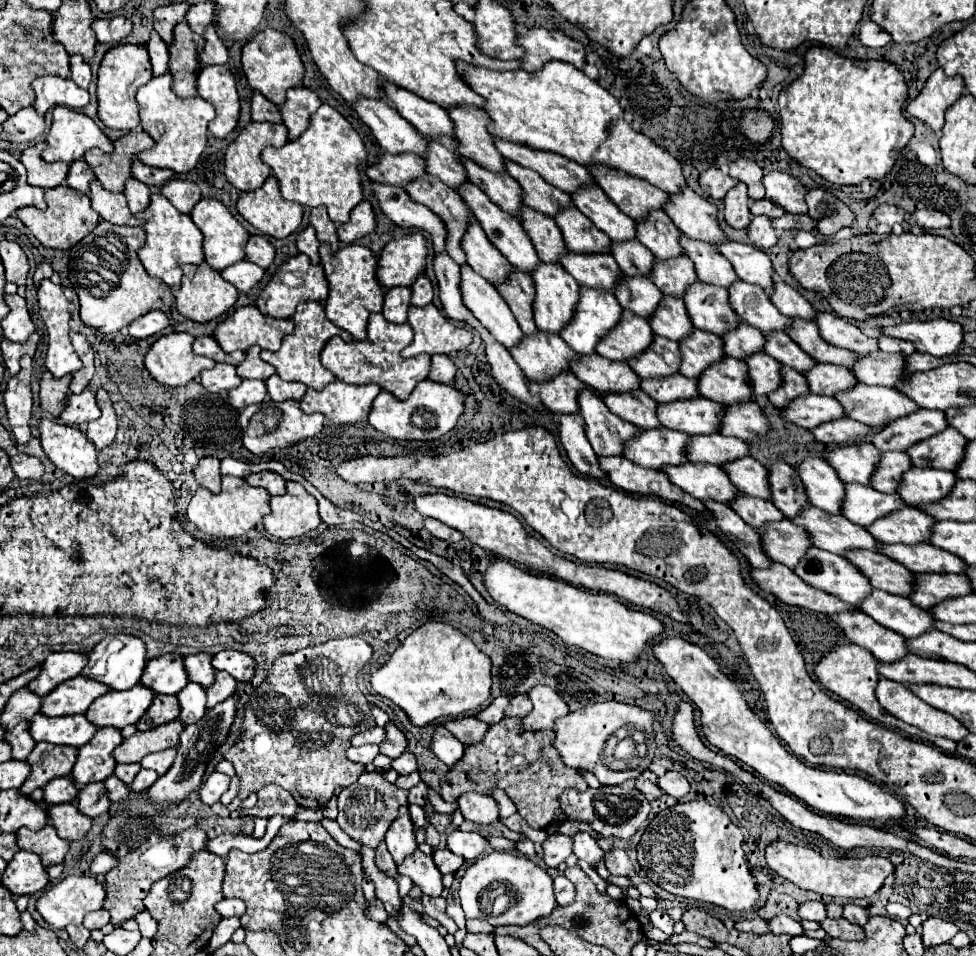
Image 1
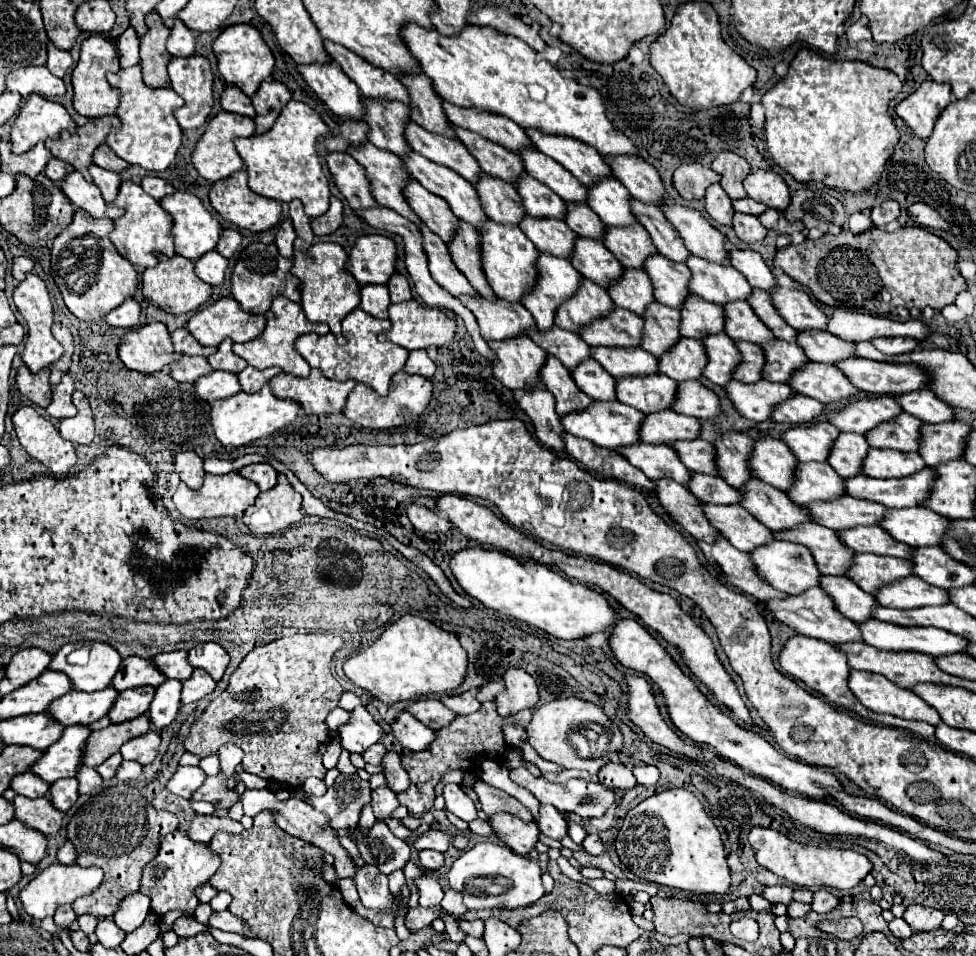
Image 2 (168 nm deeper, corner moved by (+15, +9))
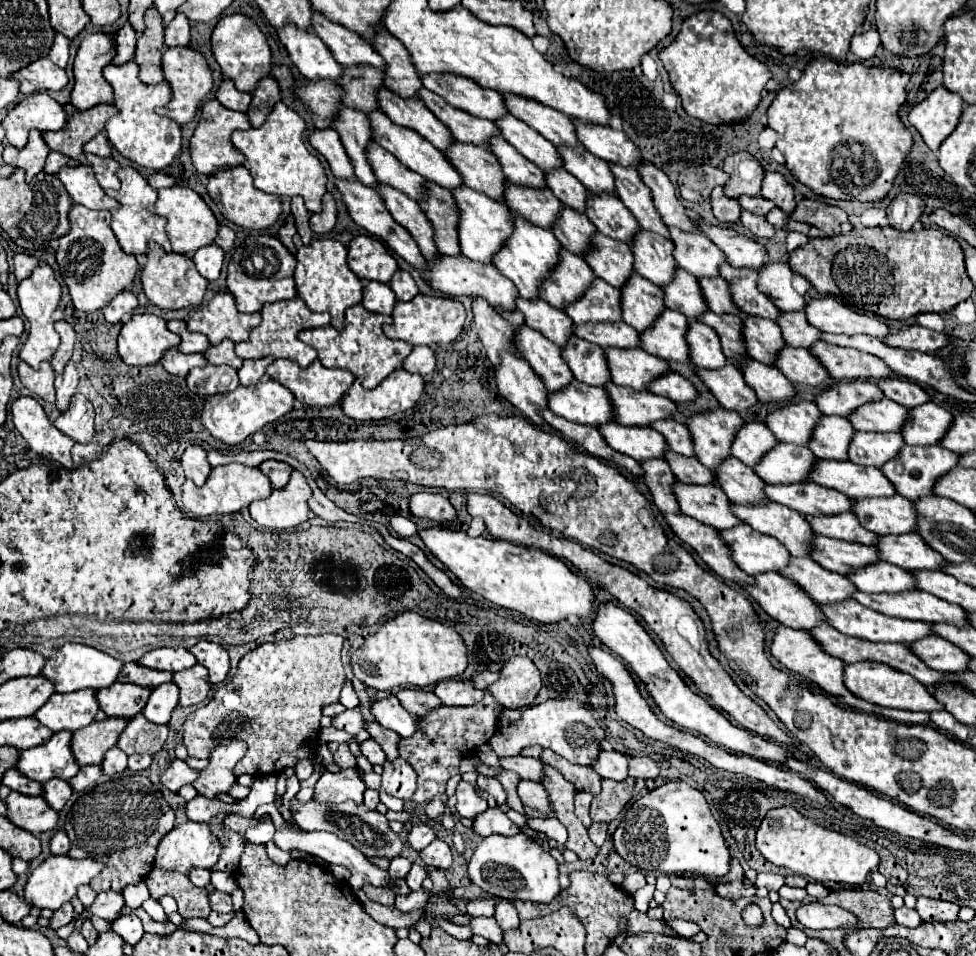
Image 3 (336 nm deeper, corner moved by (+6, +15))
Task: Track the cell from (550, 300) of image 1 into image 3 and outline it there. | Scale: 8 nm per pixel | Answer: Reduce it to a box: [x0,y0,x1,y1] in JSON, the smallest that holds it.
[452,187,510,263]

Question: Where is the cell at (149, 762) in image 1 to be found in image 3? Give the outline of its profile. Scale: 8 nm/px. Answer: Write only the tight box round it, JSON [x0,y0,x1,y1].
[116,715,168,755]

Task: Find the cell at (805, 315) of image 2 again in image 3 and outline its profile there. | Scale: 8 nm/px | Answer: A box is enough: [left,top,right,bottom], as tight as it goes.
[758,263,806,311]

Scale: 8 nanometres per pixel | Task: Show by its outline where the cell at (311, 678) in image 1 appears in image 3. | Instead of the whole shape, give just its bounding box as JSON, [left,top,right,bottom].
[184,635,346,775]

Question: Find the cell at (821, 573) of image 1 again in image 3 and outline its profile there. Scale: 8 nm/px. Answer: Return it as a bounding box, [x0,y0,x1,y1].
[718,523,790,575]

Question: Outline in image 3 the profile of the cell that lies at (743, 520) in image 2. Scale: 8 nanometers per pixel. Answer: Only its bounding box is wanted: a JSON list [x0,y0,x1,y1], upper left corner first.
[672,483,740,529]

